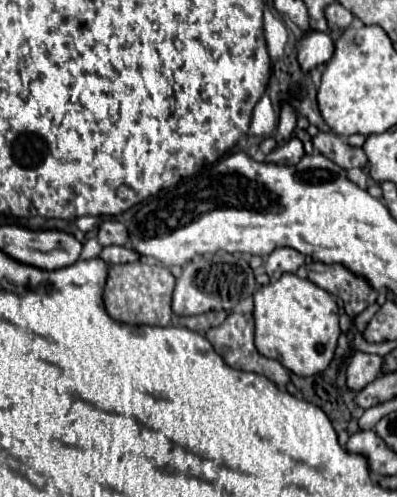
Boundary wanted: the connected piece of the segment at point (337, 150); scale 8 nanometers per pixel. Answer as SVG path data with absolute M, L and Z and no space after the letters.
M319 132L313 138L313 148L323 154L325 158L333 160L337 166L341 168L363 168L367 166L367 158L363 154L361 148L353 148L349 146L343 138L339 138L337 134L327 134L327 132Z

